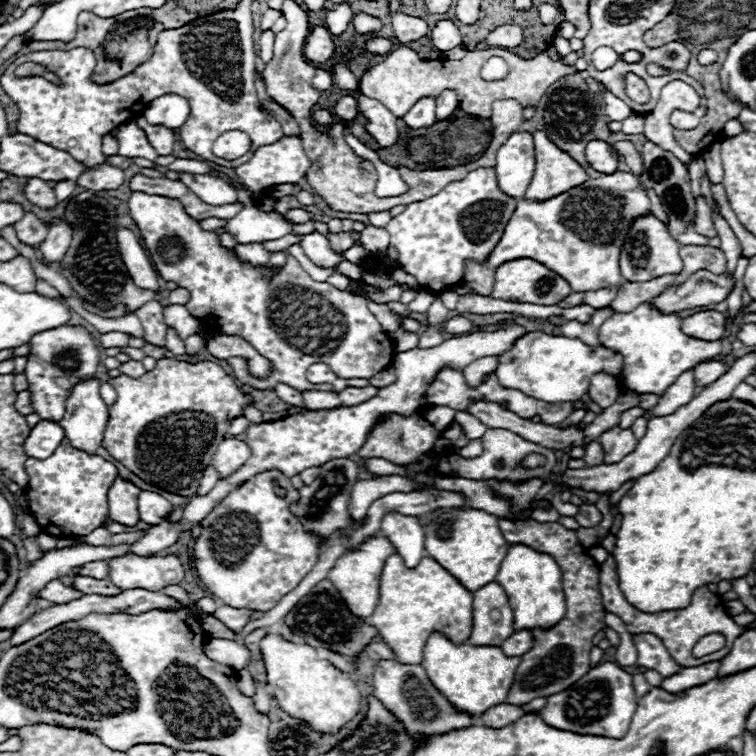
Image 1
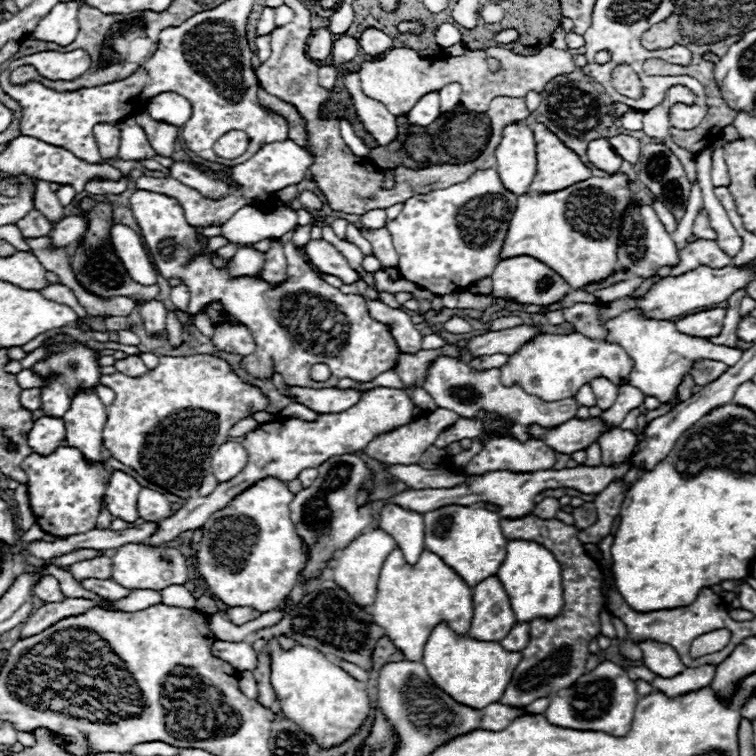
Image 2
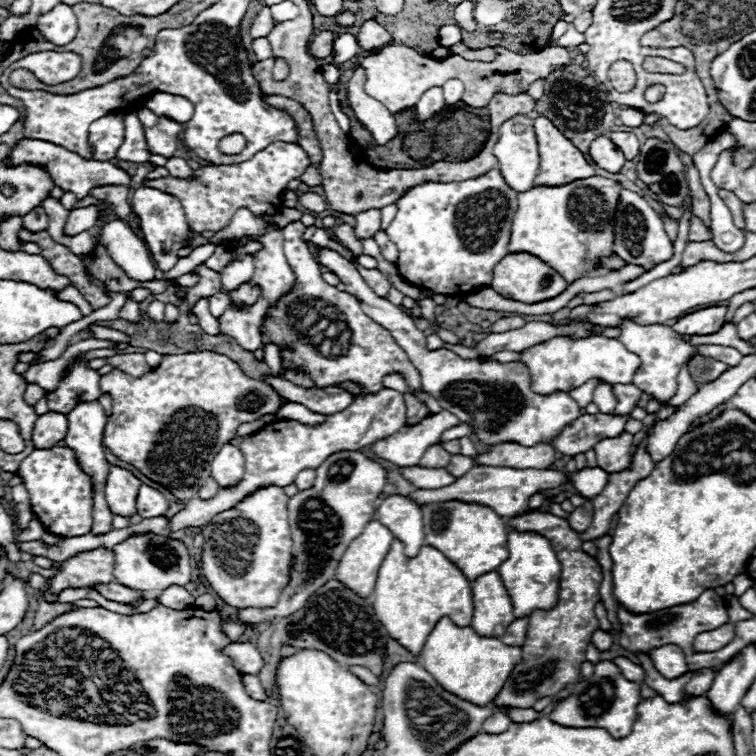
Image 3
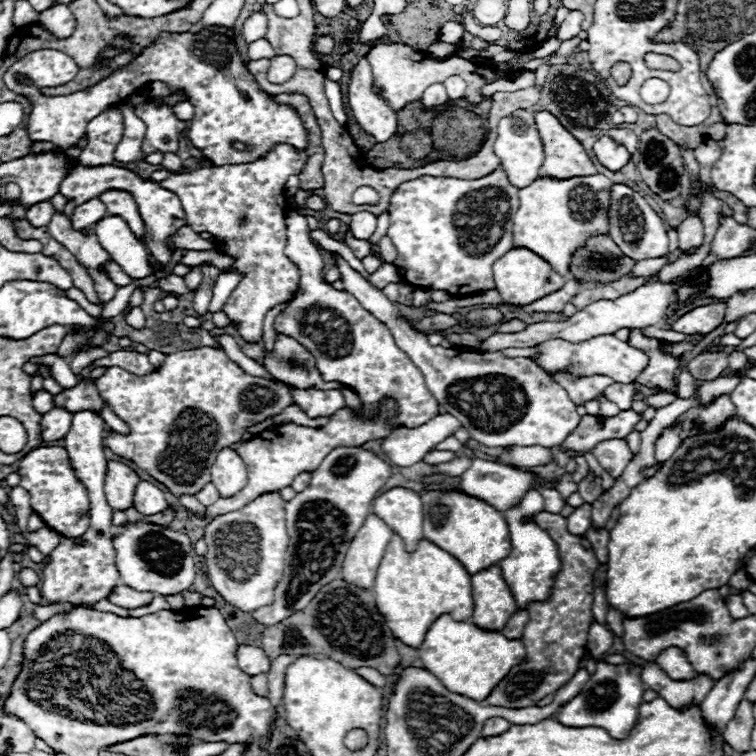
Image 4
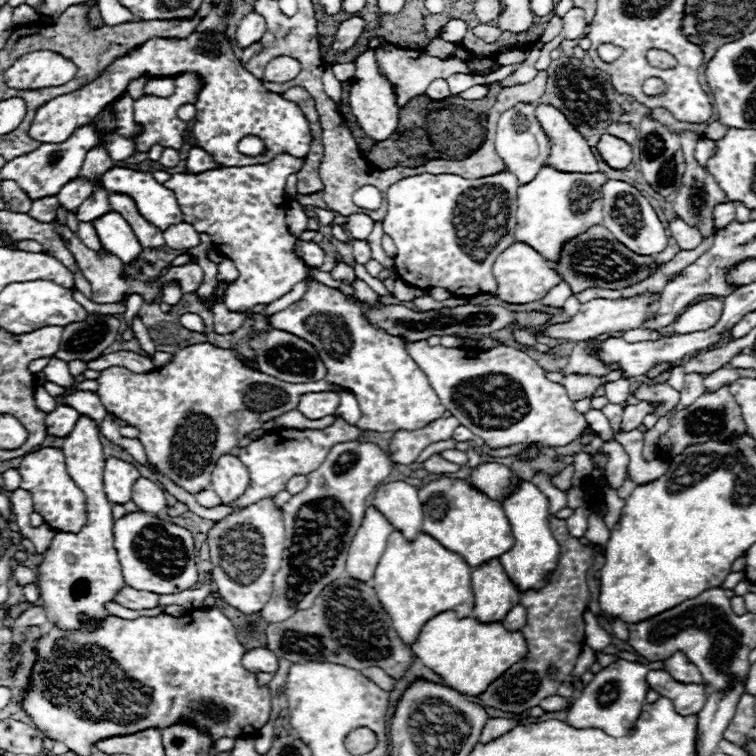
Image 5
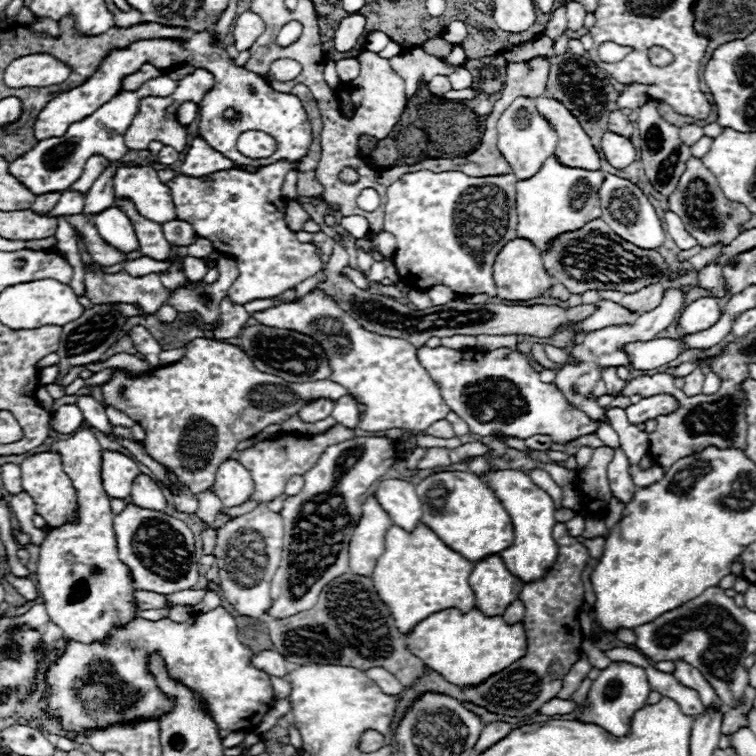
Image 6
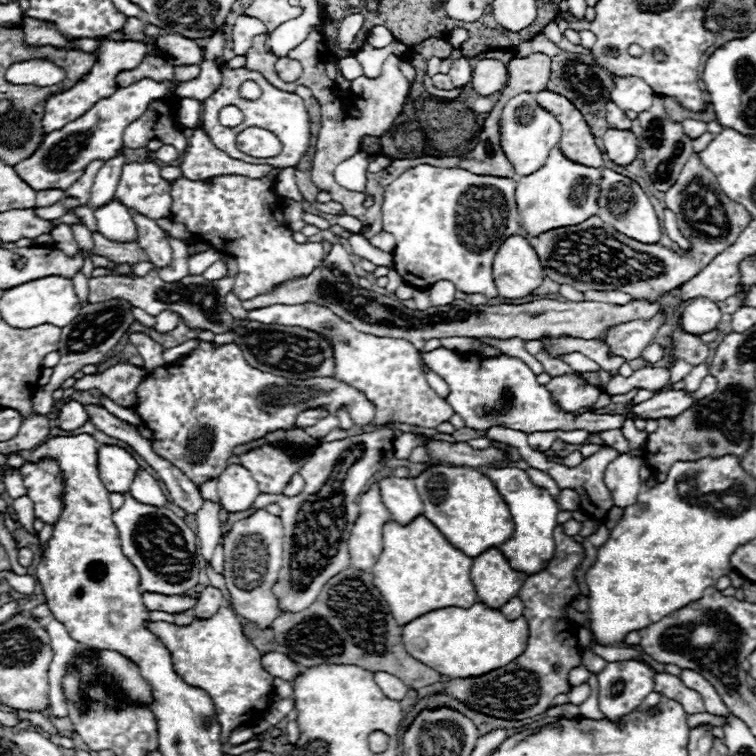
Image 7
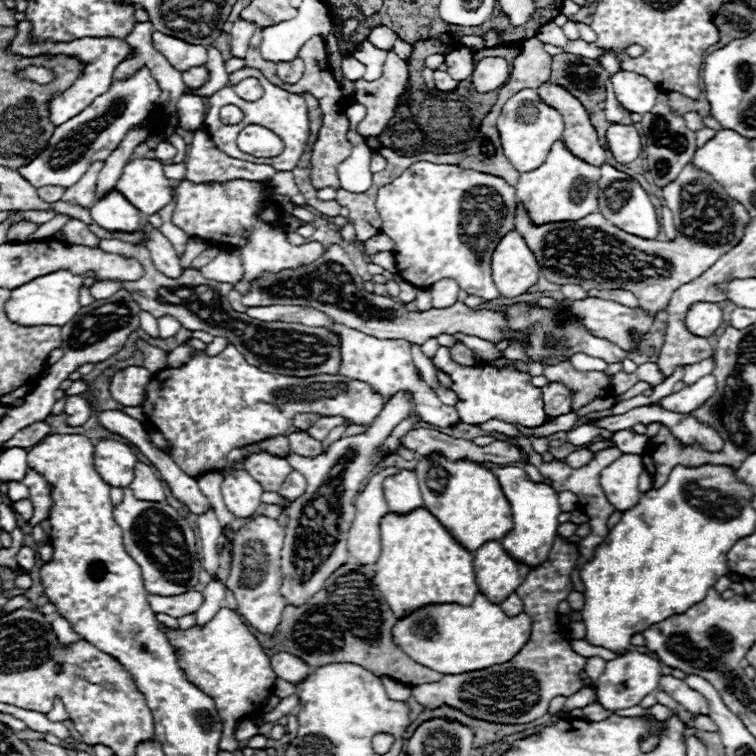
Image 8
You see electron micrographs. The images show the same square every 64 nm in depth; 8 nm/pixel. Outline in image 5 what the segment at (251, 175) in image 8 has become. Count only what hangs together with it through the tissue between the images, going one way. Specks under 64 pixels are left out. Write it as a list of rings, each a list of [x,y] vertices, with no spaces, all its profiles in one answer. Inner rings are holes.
[[[200,146],[190,148],[190,154],[186,158],[186,172],[188,174],[200,174],[200,172],[214,170],[214,168],[220,168],[220,164],[216,164],[216,160],[206,150],[202,150]]]

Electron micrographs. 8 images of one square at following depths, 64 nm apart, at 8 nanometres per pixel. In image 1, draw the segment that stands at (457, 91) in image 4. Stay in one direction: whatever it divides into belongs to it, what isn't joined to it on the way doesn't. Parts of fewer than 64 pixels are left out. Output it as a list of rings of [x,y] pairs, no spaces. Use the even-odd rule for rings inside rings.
[[[444,90],[438,96],[438,106],[436,106],[436,118],[444,120],[448,118],[454,110],[458,108],[458,98],[456,98],[456,90]]]

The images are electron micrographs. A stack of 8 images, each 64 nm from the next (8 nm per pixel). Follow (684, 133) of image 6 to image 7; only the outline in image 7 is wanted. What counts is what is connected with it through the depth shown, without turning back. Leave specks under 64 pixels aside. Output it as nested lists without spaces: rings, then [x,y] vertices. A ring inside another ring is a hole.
[[[686,118],[682,122],[684,126],[684,132],[690,136],[690,138],[698,138],[702,132],[706,132],[706,122],[700,122],[700,120],[692,120],[692,118]]]

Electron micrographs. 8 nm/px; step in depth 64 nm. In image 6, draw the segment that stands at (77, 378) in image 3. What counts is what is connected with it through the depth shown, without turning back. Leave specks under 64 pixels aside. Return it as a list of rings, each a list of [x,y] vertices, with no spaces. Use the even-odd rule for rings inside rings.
[[[80,396],[80,400],[78,400],[76,404],[80,404],[80,410],[82,410],[86,422],[88,422],[90,426],[94,426],[96,430],[100,430],[100,432],[104,432],[104,434],[114,434],[114,436],[118,436],[118,438],[134,440],[130,428],[124,428],[124,426],[122,426],[122,430],[120,430],[120,426],[112,426],[112,424],[110,424],[104,406],[98,404],[92,396]]]

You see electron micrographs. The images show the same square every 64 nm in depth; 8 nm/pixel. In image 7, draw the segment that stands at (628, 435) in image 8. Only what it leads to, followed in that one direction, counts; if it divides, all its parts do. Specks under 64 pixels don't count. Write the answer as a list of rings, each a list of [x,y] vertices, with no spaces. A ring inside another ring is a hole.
[[[606,430],[606,432],[600,432],[600,438],[604,440],[604,446],[610,446],[618,452],[630,452],[630,444],[628,440],[624,438],[624,434],[620,430]]]

